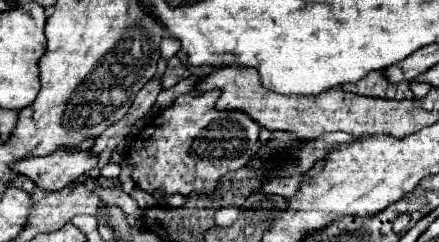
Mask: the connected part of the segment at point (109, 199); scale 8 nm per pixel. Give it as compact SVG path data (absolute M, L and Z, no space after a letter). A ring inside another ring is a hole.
M99 189L97 195L101 197L103 203L113 203L127 215L141 215L143 213L143 209L137 205L137 201L121 189Z

